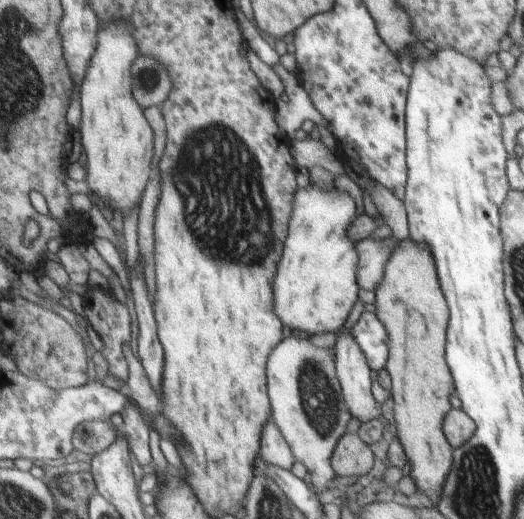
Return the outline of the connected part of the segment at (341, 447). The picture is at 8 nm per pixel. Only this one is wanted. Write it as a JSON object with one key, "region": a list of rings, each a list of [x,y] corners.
{"region":[[[343,433],[335,443],[330,465],[337,476],[358,477],[369,472],[373,455],[357,434]]]}

